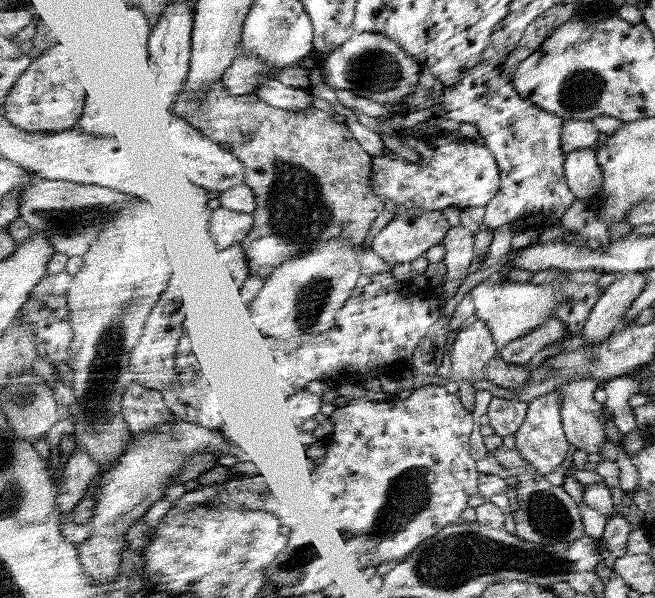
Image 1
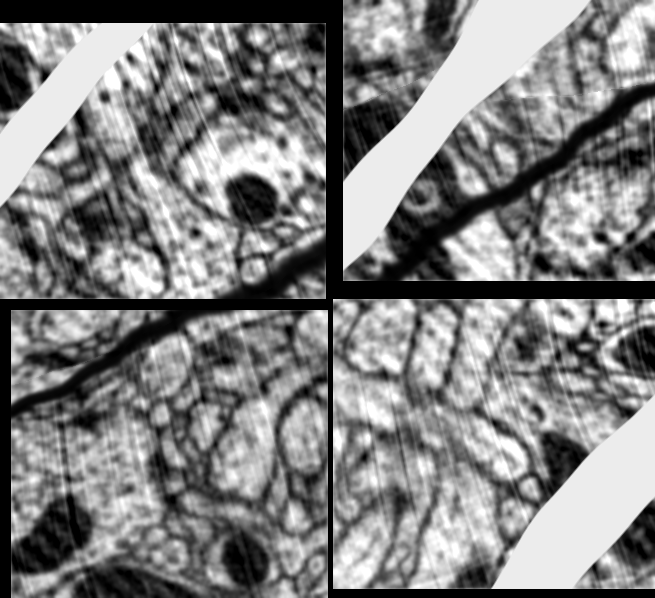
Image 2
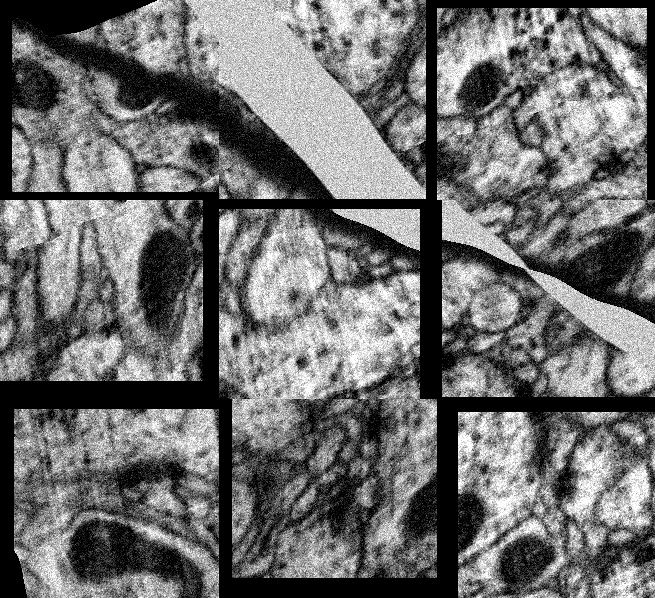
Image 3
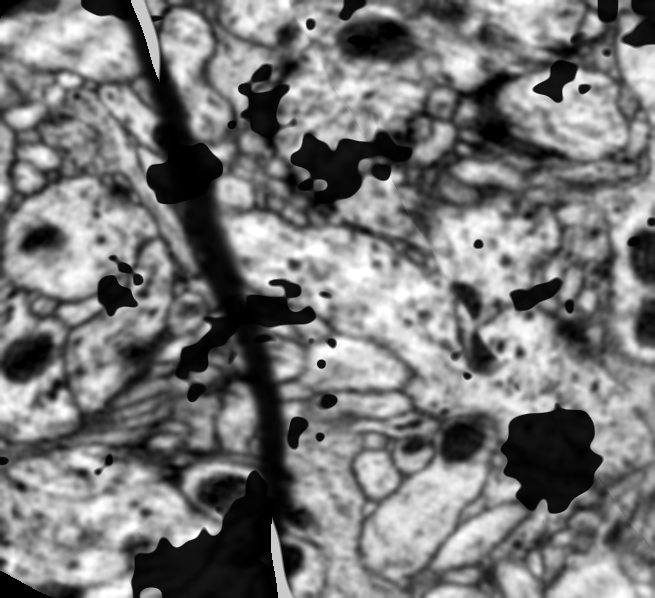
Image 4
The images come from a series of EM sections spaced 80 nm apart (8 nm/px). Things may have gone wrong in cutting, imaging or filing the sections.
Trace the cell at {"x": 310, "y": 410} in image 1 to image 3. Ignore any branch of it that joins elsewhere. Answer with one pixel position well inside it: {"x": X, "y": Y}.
{"x": 326, "y": 455}

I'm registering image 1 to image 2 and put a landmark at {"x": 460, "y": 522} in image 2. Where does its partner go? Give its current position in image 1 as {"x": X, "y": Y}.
{"x": 128, "y": 237}

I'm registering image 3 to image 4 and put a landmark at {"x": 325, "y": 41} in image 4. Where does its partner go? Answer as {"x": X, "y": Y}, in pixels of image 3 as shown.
{"x": 484, "y": 492}

